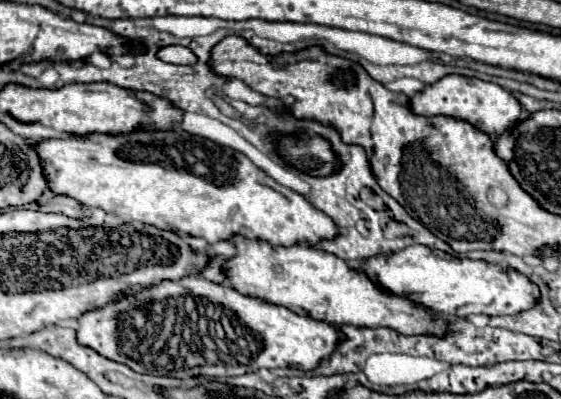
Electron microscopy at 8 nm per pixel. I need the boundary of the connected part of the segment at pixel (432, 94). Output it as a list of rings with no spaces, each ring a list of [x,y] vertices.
[[[445,76],[439,82],[425,86],[421,94],[411,98],[411,110],[415,114],[423,116],[453,116],[453,118],[463,118],[471,122],[475,128],[487,132],[489,136],[499,136],[511,130],[515,124],[521,122],[521,112],[523,108],[519,106],[517,98],[503,90],[499,84],[491,82],[481,82],[477,78],[467,78],[467,76]]]

